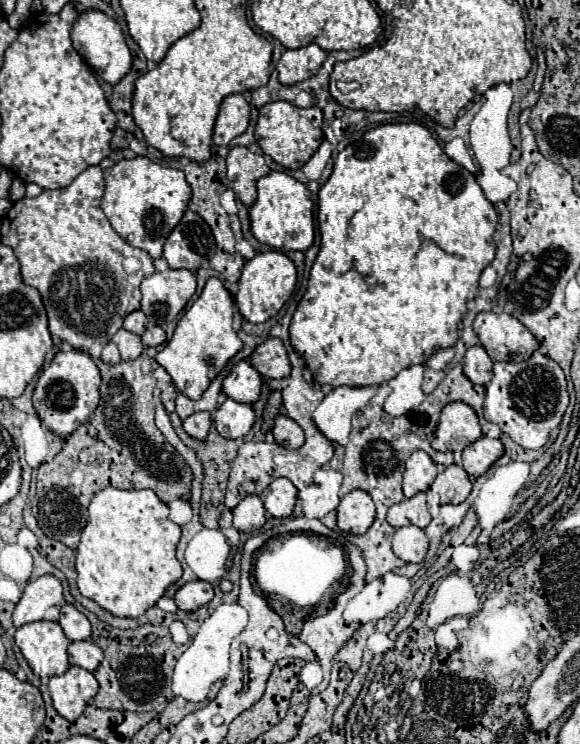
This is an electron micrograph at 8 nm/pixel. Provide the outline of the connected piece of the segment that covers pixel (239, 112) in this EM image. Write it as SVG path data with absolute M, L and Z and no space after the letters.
M230 94L224 98L216 124L214 124L214 144L228 146L232 138L246 132L250 122L250 104L242 94Z

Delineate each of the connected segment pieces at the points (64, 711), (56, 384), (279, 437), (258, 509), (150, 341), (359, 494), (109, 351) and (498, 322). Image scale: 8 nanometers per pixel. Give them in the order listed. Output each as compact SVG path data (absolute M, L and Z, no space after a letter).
M70 666L64 674L50 678L48 690L56 712L66 720L76 720L98 692L98 682L92 672Z
M78 350L58 352L54 360L40 372L32 398L34 408L48 430L66 438L94 414L100 400L98 386L100 386L100 370L86 352Z
M278 416L274 424L274 438L284 448L300 448L304 444L304 430L288 416Z
M246 496L234 508L234 528L240 532L258 532L266 522L266 510L260 496Z
M150 326L142 334L142 342L144 342L144 346L160 346L166 342L166 332L160 326Z
M352 490L340 500L338 528L346 534L364 534L374 522L374 502L364 490Z
M108 342L106 348L102 350L100 358L102 358L102 362L106 362L106 364L118 364L118 362L120 362L120 354L118 354L116 344L114 344L114 342Z
M480 312L474 320L474 330L494 362L524 362L540 346L520 320L504 312Z

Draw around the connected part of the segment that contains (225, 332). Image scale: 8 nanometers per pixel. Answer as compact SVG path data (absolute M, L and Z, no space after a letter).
M212 276L206 282L200 298L180 318L172 340L164 346L162 352L156 354L156 362L166 368L176 388L192 400L198 400L210 382L226 368L230 358L242 350L242 340L232 328L232 314L232 294L224 288L220 278Z

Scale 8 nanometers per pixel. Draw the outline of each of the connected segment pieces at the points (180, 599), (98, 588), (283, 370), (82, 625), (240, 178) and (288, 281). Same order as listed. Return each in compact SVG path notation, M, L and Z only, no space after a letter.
M194 580L194 582L188 582L184 584L176 596L174 596L174 602L180 610L186 610L186 612L194 612L198 608L202 608L204 604L208 604L210 600L214 598L214 588L210 582L204 582L204 580Z
M106 488L98 492L88 506L88 524L76 550L76 572L80 594L94 600L114 616L138 618L152 608L166 588L182 578L182 566L176 560L180 526L168 518L168 506L152 490L118 490Z
M272 336L266 338L260 346L256 346L250 362L264 378L288 378L292 370L282 340Z
M72 604L62 606L58 622L60 622L64 634L70 640L86 640L86 638L90 638L90 622L88 622L88 618L82 612L78 612Z
M236 146L230 150L226 166L228 166L228 188L236 192L242 204L252 206L256 202L256 182L270 172L266 158L262 154L250 152L244 146Z
M268 250L262 254L256 254L252 260L248 260L242 268L242 276L238 282L238 294L236 294L236 304L244 320L252 324L262 324L286 304L286 300L292 296L292 290L296 286L296 266L292 260L278 250Z

